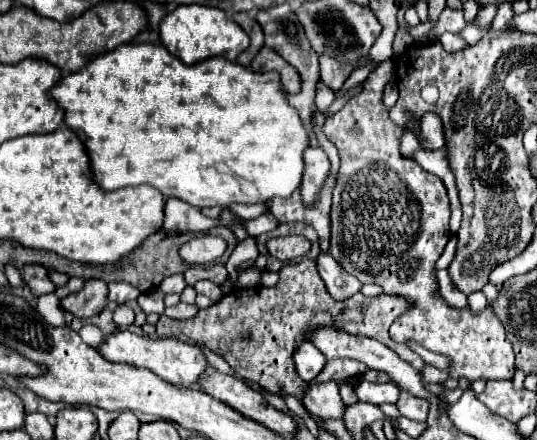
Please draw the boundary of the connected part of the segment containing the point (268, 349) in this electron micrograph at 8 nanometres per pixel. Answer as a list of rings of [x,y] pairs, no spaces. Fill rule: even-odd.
[[[302,260],[284,266],[280,270],[278,284],[272,288],[258,286],[258,288],[232,290],[210,308],[198,310],[198,314],[190,320],[172,320],[160,316],[156,324],[156,334],[202,344],[204,348],[220,354],[240,378],[256,382],[258,386],[274,394],[284,390],[302,402],[308,382],[296,378],[296,366],[292,358],[296,354],[296,346],[304,344],[308,332],[322,326],[332,326],[336,330],[368,336],[390,346],[390,336],[388,336],[390,324],[410,308],[412,308],[412,300],[390,294],[370,298],[358,292],[348,300],[338,302],[328,294],[316,270],[316,264],[312,260]]]

